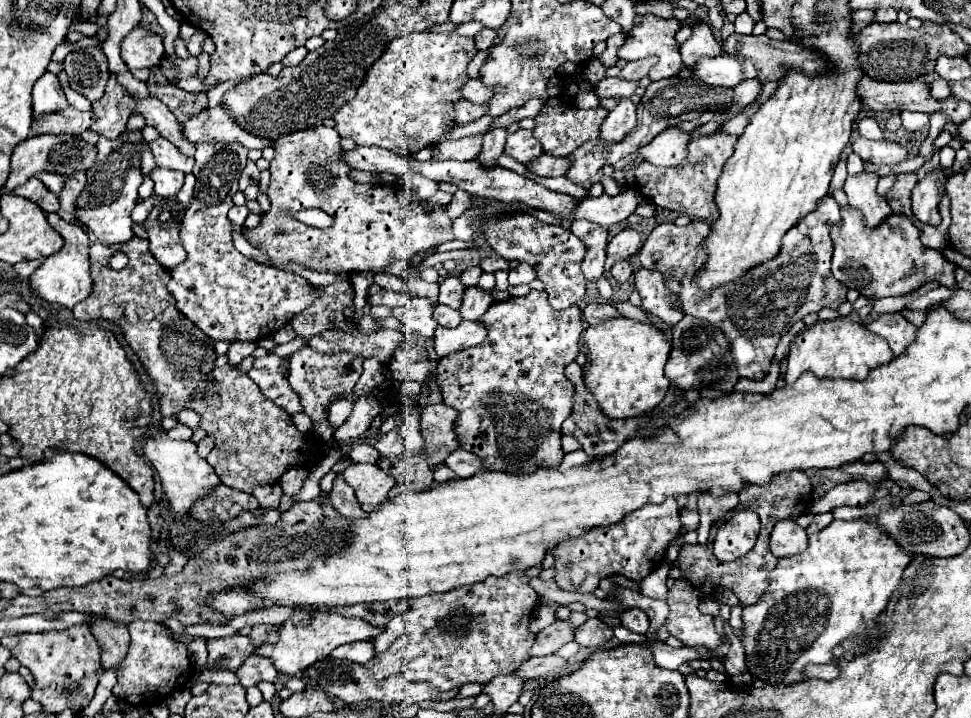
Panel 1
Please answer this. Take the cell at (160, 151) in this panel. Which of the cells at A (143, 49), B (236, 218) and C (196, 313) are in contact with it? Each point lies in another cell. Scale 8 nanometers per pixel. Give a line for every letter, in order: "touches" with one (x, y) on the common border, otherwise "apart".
A: apart
B: apart
C: touches (193, 164)

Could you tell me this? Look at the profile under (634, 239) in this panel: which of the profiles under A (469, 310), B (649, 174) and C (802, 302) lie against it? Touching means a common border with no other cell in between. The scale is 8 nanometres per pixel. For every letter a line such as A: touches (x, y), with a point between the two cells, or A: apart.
A: apart
B: apart
C: touches (641, 246)

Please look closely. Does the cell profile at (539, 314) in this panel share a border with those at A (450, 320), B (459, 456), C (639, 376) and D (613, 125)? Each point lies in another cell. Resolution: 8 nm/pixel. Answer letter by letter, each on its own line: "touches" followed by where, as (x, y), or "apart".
A: apart
B: touches (473, 454)
C: touches (580, 335)
D: apart

